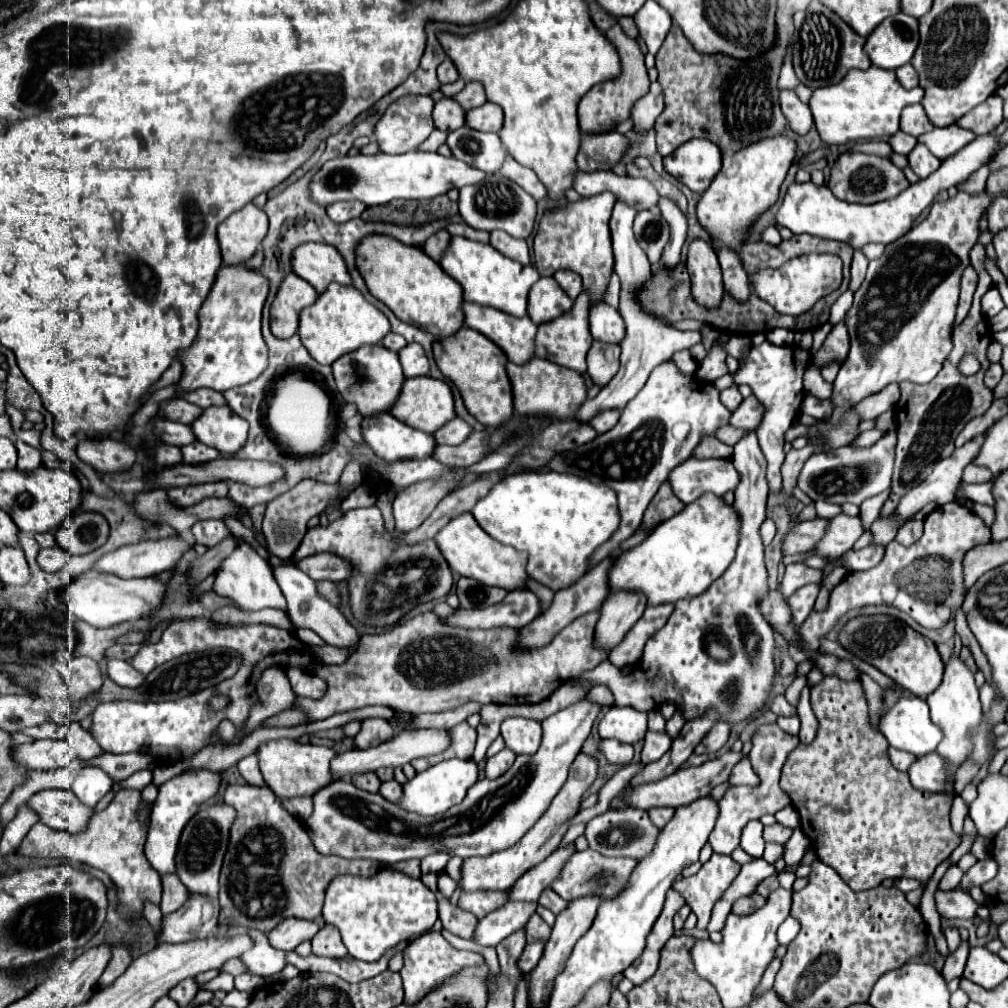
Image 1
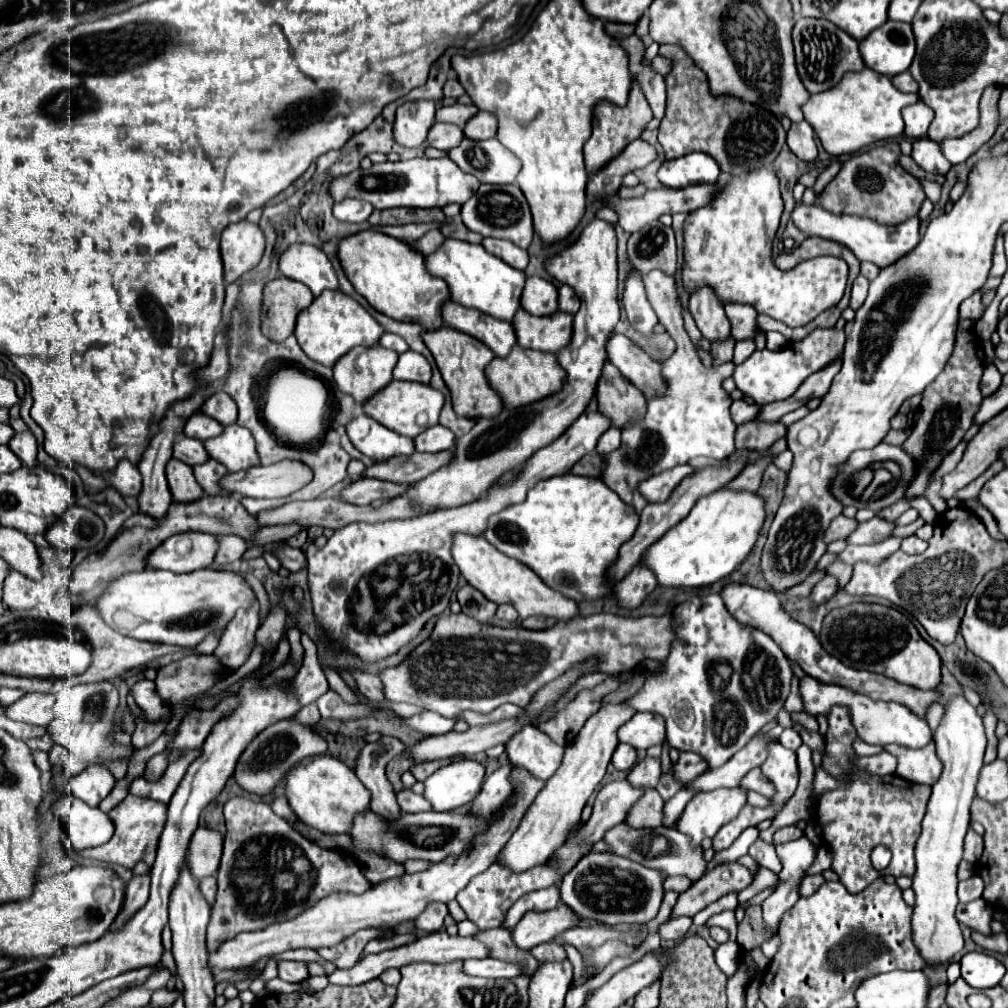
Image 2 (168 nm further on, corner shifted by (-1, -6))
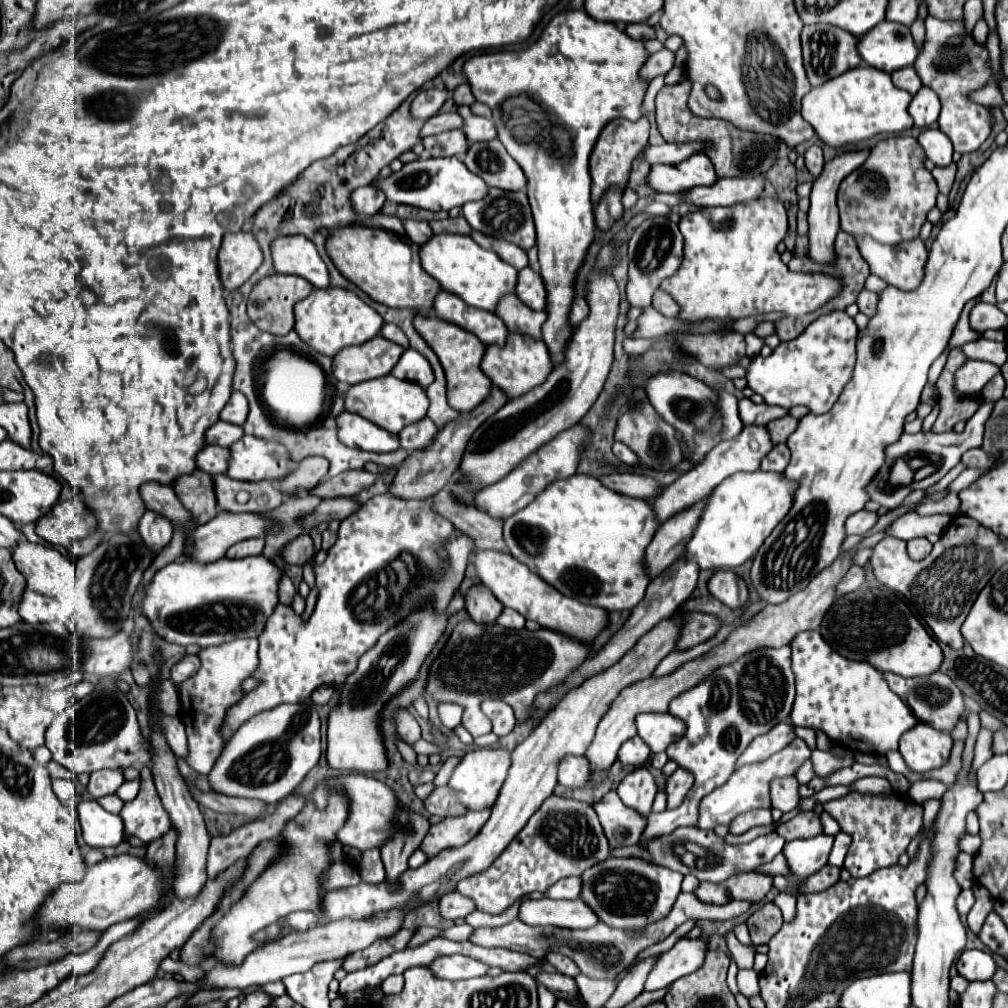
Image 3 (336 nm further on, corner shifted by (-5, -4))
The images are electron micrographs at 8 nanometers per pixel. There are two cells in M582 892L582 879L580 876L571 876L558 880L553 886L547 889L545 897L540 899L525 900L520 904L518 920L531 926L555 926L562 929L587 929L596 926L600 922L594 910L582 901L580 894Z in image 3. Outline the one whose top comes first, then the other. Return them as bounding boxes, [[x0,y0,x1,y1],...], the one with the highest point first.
[[544,876,582,900],[518,897,600,929]]

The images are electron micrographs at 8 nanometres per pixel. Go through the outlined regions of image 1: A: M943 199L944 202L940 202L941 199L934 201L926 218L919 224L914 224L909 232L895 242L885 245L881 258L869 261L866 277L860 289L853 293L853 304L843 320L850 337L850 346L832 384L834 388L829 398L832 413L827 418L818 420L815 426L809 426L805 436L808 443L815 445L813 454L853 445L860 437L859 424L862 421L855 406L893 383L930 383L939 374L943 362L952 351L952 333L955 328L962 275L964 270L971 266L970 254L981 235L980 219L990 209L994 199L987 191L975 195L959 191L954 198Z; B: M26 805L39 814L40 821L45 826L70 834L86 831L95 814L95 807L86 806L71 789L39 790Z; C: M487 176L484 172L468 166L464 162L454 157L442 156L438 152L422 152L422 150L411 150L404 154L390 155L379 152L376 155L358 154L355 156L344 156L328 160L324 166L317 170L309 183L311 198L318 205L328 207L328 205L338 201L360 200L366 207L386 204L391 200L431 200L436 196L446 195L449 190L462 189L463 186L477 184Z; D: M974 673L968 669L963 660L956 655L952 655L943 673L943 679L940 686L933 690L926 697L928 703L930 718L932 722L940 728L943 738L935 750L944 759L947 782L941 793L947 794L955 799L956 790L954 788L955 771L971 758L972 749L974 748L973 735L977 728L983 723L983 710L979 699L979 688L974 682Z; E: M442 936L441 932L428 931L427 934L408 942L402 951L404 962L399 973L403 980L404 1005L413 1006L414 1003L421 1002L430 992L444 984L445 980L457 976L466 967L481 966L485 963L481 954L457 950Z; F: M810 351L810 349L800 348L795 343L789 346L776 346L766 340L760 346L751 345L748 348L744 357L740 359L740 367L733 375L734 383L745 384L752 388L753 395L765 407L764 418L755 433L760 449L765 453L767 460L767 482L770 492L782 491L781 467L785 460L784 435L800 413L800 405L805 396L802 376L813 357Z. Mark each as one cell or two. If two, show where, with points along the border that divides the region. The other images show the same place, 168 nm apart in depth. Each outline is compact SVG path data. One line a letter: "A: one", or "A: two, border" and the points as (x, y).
A: one
B: one
C: one
D: one
E: one
F: one

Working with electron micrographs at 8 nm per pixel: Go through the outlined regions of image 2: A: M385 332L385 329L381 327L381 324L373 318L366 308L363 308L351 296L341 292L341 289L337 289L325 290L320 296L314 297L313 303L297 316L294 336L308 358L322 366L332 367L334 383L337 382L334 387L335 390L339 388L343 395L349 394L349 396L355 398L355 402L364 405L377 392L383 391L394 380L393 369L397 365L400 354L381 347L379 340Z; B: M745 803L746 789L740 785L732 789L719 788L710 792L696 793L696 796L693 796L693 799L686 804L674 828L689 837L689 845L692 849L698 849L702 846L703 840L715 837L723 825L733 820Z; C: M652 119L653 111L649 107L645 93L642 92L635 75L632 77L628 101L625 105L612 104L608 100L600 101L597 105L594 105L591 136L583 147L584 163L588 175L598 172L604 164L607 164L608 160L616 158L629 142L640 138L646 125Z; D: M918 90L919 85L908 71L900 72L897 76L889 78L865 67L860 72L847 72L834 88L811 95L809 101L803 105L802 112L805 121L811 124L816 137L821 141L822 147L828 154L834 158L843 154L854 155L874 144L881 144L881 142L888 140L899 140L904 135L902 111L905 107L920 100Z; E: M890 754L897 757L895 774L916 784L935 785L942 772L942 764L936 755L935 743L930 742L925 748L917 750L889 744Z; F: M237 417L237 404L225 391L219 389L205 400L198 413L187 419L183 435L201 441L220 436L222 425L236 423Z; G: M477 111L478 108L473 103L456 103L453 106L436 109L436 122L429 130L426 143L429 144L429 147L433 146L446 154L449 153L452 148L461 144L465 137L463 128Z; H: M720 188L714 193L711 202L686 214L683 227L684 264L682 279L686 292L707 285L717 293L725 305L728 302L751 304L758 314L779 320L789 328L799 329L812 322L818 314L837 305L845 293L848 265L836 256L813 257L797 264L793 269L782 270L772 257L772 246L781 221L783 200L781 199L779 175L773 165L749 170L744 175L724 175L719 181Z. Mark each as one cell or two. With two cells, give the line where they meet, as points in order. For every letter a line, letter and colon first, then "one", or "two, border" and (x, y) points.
A: two, border (378, 343), (372, 346), (355, 346), (351, 348), (332, 367)
B: one
C: one
D: two, border (891, 78), (890, 81), (902, 91), (917, 93)
E: one
F: two, border (199, 412), (213, 417), (222, 424)
G: two, border (436, 121), (454, 123), (462, 129)
H: one

